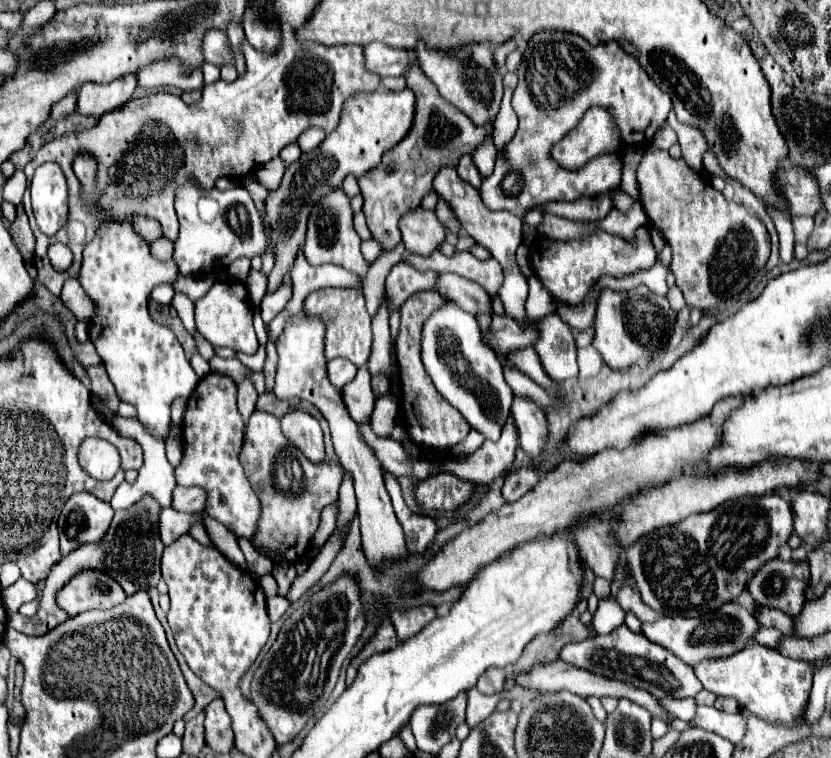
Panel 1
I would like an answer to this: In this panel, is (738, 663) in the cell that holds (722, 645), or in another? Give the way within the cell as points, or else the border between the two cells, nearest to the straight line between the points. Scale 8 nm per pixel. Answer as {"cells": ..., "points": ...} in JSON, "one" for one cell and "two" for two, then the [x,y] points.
{"cells":"two","points":[[694,666],[702,661],[732,656],[754,641]]}

